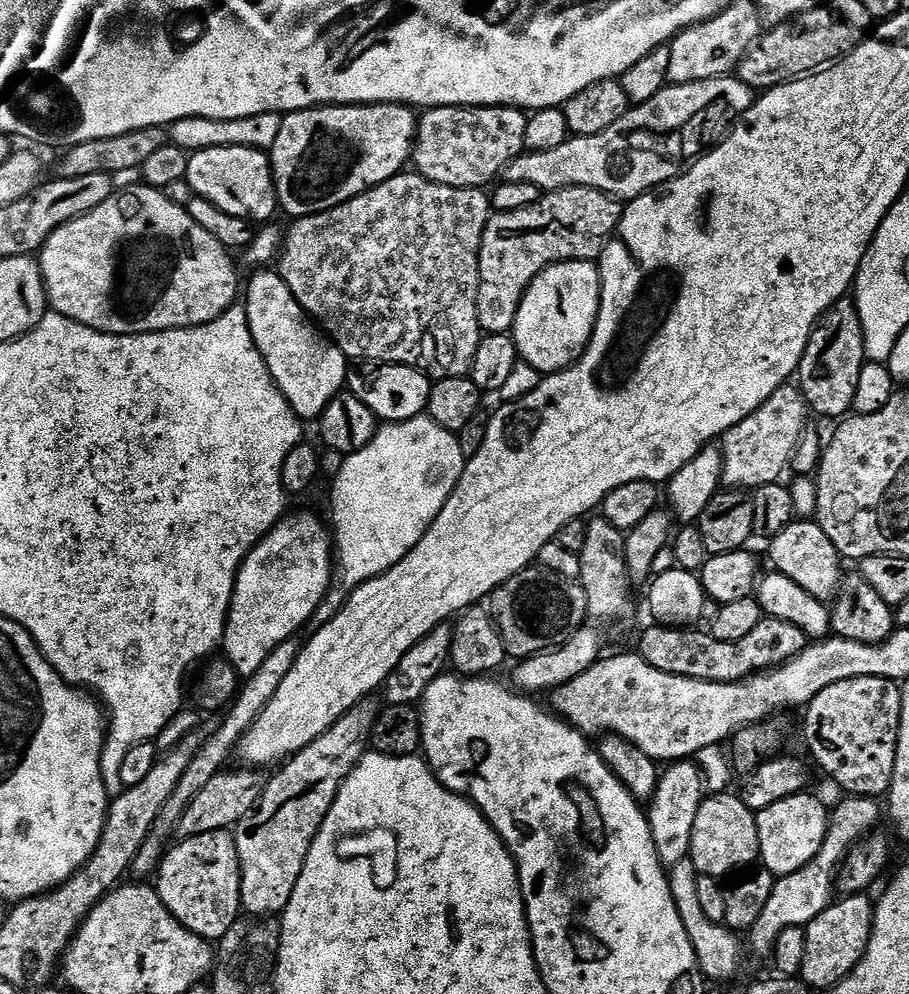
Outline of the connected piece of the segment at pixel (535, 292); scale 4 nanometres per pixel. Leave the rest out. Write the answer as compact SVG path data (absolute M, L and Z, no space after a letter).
M564 260L544 268L518 306L511 335L523 363L541 374L563 372L586 350L600 309L600 269L591 260Z

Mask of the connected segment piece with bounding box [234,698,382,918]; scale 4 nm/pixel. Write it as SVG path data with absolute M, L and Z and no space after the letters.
M372 698L359 700L337 724L326 730L326 734L322 734L317 740L310 742L310 746L306 746L291 757L279 769L281 772L269 779L262 798L248 813L248 817L236 825L234 835L240 859L240 906L249 917L279 917L290 902L290 894L294 894L294 886L298 886L298 874L302 874L306 854L318 830L324 824L334 798L344 785L344 779L352 773L354 766L363 758L365 752L369 751L372 728L382 711L381 705L376 705L374 701Z

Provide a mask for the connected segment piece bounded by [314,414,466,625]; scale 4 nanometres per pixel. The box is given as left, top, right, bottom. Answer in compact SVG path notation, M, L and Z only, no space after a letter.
M425 414L423 416L415 416L409 420L394 420L381 423L369 444L362 446L362 450L351 452L349 456L343 457L339 462L341 463L340 469L337 470L336 477L332 480L332 524L330 520L330 532L334 537L332 586L331 590L325 594L324 600L316 611L314 620L317 625L330 622L330 618L334 618L334 614L338 614L340 607L348 601L348 593L353 592L358 586L370 582L375 576L381 576L382 573L393 568L398 562L402 562L402 558L406 558L406 554L410 554L410 550L414 550L414 546L418 546L418 542L424 537L426 530L434 522L434 518L438 518L442 506L446 506L450 494L458 486L460 475L464 472L466 458L462 454L462 446L457 433L438 426L438 422L434 422Z

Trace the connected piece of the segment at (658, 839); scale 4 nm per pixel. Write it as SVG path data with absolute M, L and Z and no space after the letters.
M668 766L661 771L656 792L646 808L650 834L654 838L654 850L658 852L661 864L668 870L678 862L689 859L694 818L698 818L700 804L706 798L700 769L695 766L684 767L688 766Z

